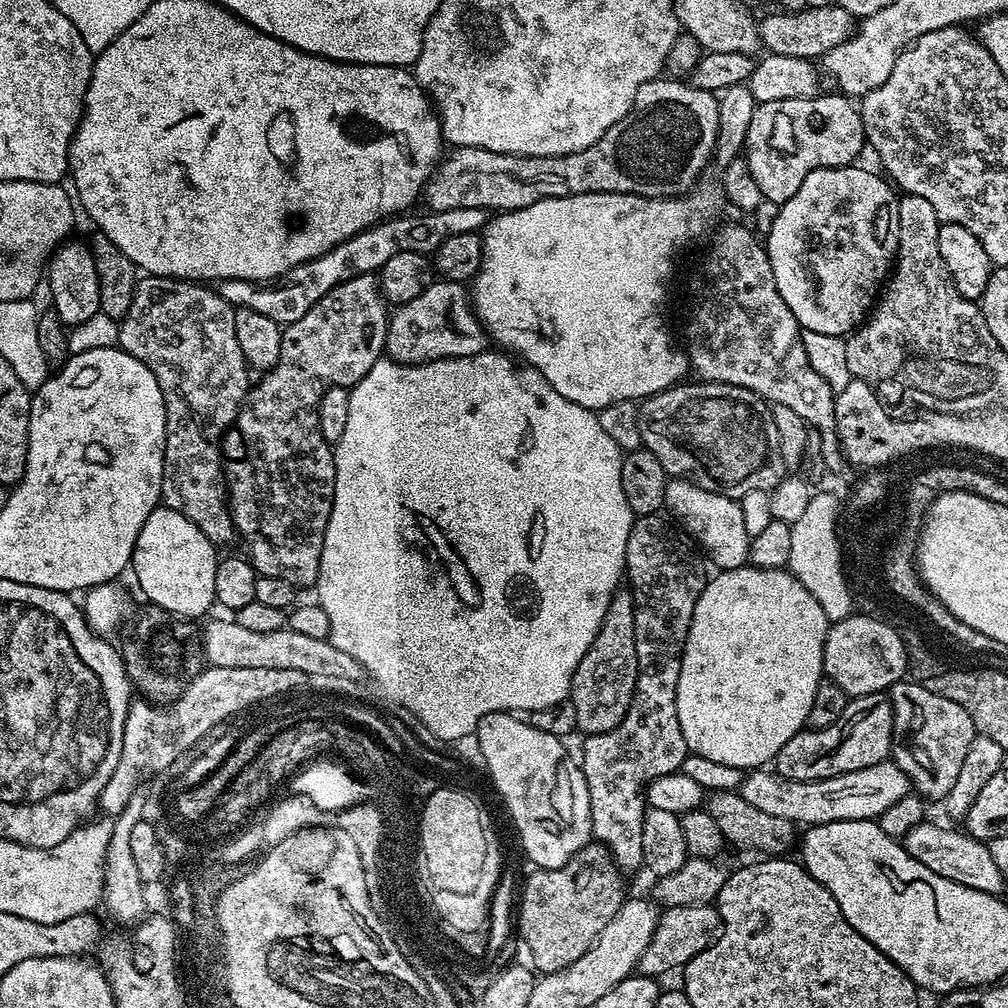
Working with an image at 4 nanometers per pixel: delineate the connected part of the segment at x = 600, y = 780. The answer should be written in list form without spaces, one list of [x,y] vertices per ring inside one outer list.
[[[660,514],[636,516],[632,521],[630,538],[626,542],[624,567],[626,584],[634,598],[634,642],[638,650],[636,693],[632,695],[630,706],[618,727],[600,736],[583,737],[582,767],[590,794],[592,840],[601,844],[611,854],[612,861],[624,874],[641,871],[644,868],[642,822],[646,811],[648,781],[653,780],[655,776],[665,776],[671,772],[680,771],[682,762],[690,754],[686,738],[682,738],[682,730],[678,726],[676,691],[680,659],[684,657],[688,627],[694,618],[694,606],[704,589],[706,575],[704,576],[704,568],[700,565],[701,553],[687,539],[679,540],[676,537],[677,529],[667,519],[664,521],[662,516]]]

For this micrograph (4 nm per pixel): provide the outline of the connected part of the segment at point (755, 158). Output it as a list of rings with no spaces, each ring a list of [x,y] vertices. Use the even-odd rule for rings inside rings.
[[[817,94],[811,100],[786,98],[778,102],[757,104],[754,118],[750,118],[750,130],[742,159],[758,186],[761,197],[772,206],[785,204],[798,186],[816,168],[847,168],[863,148],[864,123],[860,109],[843,94],[823,96]]]

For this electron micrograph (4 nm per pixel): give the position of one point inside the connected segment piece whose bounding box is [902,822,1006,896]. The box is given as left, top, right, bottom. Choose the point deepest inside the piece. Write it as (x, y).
(958, 856)

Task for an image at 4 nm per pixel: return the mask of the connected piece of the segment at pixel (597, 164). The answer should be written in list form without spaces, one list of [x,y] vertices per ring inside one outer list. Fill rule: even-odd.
[[[654,78],[638,86],[630,110],[594,146],[569,156],[507,156],[485,148],[453,147],[429,176],[422,200],[433,212],[483,208],[499,214],[542,198],[587,192],[677,197],[699,181],[704,163],[713,155],[717,134],[717,93],[694,88],[680,78]]]

